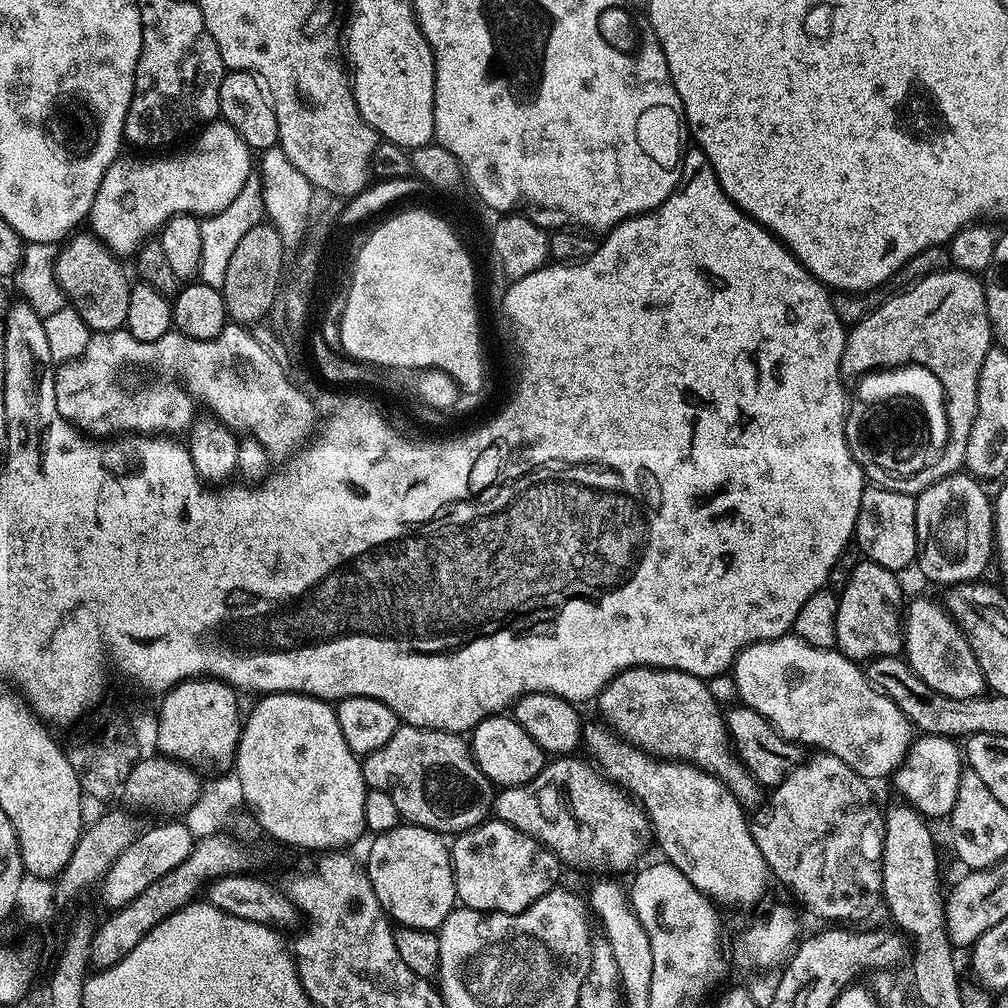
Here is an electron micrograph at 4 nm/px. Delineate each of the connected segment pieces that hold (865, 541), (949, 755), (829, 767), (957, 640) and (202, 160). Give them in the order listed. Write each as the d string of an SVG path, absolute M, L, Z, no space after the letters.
M875 486L865 487L862 502L858 510L858 522L854 533L855 547L864 551L863 555L873 560L878 566L897 574L903 573L903 568L913 567L916 560L916 497L910 494L898 494L898 490L886 490Z
M951 736L913 739L908 753L894 773L905 801L916 807L925 818L948 818L958 798L959 780L966 771L966 760L955 739Z
M817 751L805 759L781 784L767 793L766 803L750 816L750 834L762 850L769 873L777 876L810 911L824 922L856 922L882 904L882 854L884 853L884 814L872 797L873 785L859 776L842 758Z
M920 596L909 604L907 601L902 612L902 631L903 659L907 660L912 672L926 682L926 686L950 698L974 698L985 691L982 666L978 666L978 658L974 658L974 650L966 634L939 599L927 600Z
M225 120L207 125L192 142L177 156L160 154L157 160L118 158L108 167L94 198L90 226L117 256L131 257L145 238L159 233L172 216L191 214L203 218L221 212L238 198L238 190L253 175L253 149Z

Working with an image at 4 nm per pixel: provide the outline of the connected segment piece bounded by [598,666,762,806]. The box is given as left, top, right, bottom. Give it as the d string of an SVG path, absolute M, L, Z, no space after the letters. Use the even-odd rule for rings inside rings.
M625 668L600 691L599 704L605 716L601 717L630 744L661 758L695 764L718 777L745 806L761 803L761 785L736 755L721 705L710 698L710 690L701 677L673 668Z

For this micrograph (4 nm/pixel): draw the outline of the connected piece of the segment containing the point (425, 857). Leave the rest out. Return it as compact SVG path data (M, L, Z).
M402 822L389 832L379 833L373 840L376 841L368 848L366 871L370 878L370 886L374 886L374 894L378 894L378 902L385 912L397 925L406 928L439 929L445 918L458 904L449 841L433 828L423 828L407 822Z

